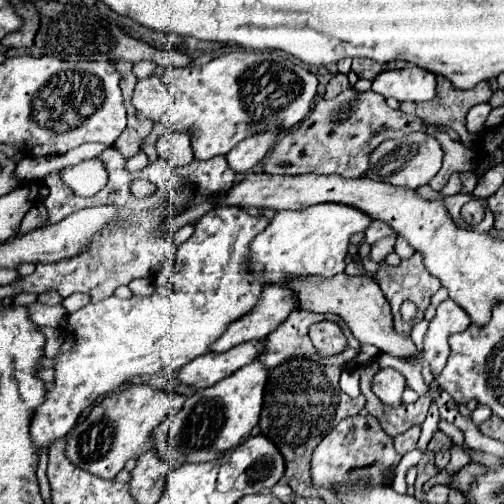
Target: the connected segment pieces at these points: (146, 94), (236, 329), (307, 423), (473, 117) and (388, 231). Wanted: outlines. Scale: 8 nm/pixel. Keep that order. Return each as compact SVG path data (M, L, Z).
M152 74L136 82L132 104L138 110L140 118L150 118L154 122L160 122L160 118L166 114L168 106L172 104L172 92L164 86L162 78Z
M272 284L264 288L256 308L232 322L228 330L212 344L212 352L226 352L236 344L248 340L262 340L268 332L276 330L296 310L296 294L288 286Z
M292 360L282 364L280 368L270 370L268 388L264 394L264 406L260 414L260 430L284 454L286 458L284 480L300 496L320 496L318 490L312 486L310 460L322 436L330 432L340 420L348 416L356 416L366 402L362 394L358 398L350 398L348 394L344 394L338 386L338 378L340 378L340 368L336 364L320 362L320 360L318 362Z
M482 102L482 104L474 106L468 112L468 116L466 116L466 128L468 128L470 134L476 134L476 132L480 132L480 130L486 128L486 118L488 118L490 110L492 110L490 104L488 102Z
M376 220L374 224L370 224L368 232L364 234L364 242L374 244L374 242L378 242L378 240L382 240L382 238L388 238L388 236L396 236L396 230L394 230L394 228L388 228L386 222Z

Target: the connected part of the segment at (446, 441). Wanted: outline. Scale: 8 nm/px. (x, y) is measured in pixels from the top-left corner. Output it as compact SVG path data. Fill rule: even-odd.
M436 430L434 436L432 436L432 440L430 440L430 444L428 444L428 450L440 452L442 448L450 448L450 446L452 446L452 440L442 430Z

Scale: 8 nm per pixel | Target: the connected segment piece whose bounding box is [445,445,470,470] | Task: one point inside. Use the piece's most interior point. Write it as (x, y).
(456, 462)

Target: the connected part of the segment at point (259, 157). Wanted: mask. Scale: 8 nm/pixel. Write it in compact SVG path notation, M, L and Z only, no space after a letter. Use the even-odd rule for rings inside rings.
M272 128L268 132L248 136L232 152L228 152L228 164L234 172L248 172L252 170L258 162L264 160L264 156L270 152L270 148L276 144L282 128Z

